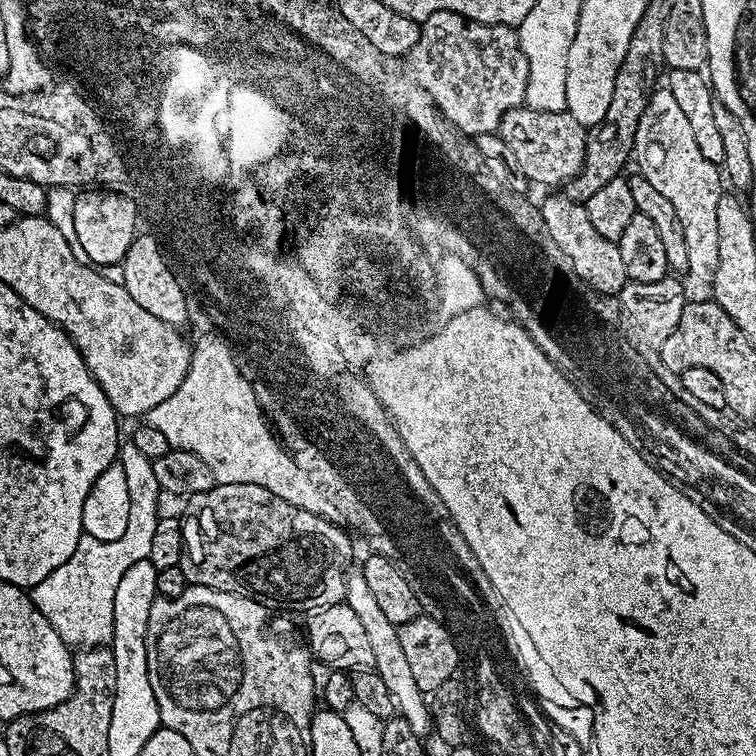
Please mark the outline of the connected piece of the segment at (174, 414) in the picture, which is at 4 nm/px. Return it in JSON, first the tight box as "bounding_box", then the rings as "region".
{"bounding_box":[147,331,338,520],"region":[[[217,331],[202,332],[199,334],[197,340],[193,341],[191,365],[188,368],[187,376],[183,379],[182,386],[165,401],[160,402],[154,409],[150,410],[147,414],[147,423],[152,428],[161,431],[165,435],[169,447],[181,452],[192,452],[197,454],[206,464],[210,467],[210,470],[214,472],[215,480],[220,484],[240,484],[240,485],[256,485],[262,486],[263,489],[270,490],[278,498],[282,498],[283,501],[289,502],[290,505],[298,506],[299,509],[309,510],[310,513],[324,516],[328,519],[334,520],[338,518],[336,507],[326,498],[324,492],[318,487],[316,483],[308,476],[307,472],[304,472],[296,462],[295,457],[280,443],[279,439],[275,436],[271,425],[267,422],[263,408],[260,407],[259,400],[253,392],[252,384],[246,382],[245,376],[237,368],[235,351],[233,347],[227,342],[227,339],[220,335]]]}

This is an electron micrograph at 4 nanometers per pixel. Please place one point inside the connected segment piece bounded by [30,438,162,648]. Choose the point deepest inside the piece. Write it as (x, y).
(77, 599)

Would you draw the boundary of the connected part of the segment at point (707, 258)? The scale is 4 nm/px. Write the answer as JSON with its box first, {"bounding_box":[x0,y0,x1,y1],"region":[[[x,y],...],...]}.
{"bounding_box":[634,86,722,281],"region":[[[666,86],[653,91],[648,97],[648,102],[642,110],[642,118],[634,134],[634,164],[637,164],[639,175],[655,186],[663,196],[674,206],[678,219],[682,222],[683,233],[686,238],[687,261],[689,270],[687,275],[696,280],[711,281],[714,270],[718,270],[718,198],[722,194],[721,169],[714,162],[706,162],[702,150],[698,150],[698,141],[694,138],[694,130],[686,114],[678,107],[674,94]]]}

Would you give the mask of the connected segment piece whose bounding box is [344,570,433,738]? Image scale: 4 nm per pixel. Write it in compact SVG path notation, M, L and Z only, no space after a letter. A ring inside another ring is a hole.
M349 571L344 597L344 602L354 610L354 614L361 619L362 626L365 627L370 650L374 653L374 670L390 689L399 715L406 718L406 722L413 727L414 734L421 738L427 737L433 731L431 709L427 697L425 693L418 690L417 682L414 681L406 654L403 653L402 644L398 639L397 625L392 624L386 614L379 609L378 602L375 601L374 594L371 593L370 586L366 583L363 571Z

